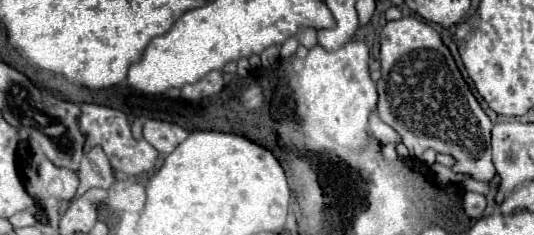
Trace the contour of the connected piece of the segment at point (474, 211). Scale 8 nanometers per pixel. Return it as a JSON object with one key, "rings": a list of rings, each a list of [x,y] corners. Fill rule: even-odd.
{"rings":[[[472,192],[464,194],[464,212],[470,218],[480,218],[484,214],[484,208],[486,208],[486,198],[482,194],[472,194]]]}

